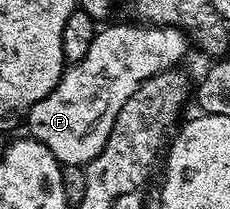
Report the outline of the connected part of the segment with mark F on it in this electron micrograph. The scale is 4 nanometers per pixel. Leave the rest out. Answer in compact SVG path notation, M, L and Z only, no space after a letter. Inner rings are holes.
M130 24L100 28L93 43L89 43L89 51L85 51L85 59L75 65L67 65L57 87L53 87L50 95L38 101L26 115L25 125L31 128L28 129L30 136L49 147L49 151L53 151L62 166L88 165L105 147L109 131L113 131L117 111L125 107L125 99L129 99L129 95L133 95L133 91L137 91L137 87L145 83L145 79L164 73L166 69L176 68L180 64L179 60L187 53L187 45L189 49L189 38L180 29L164 25Z

